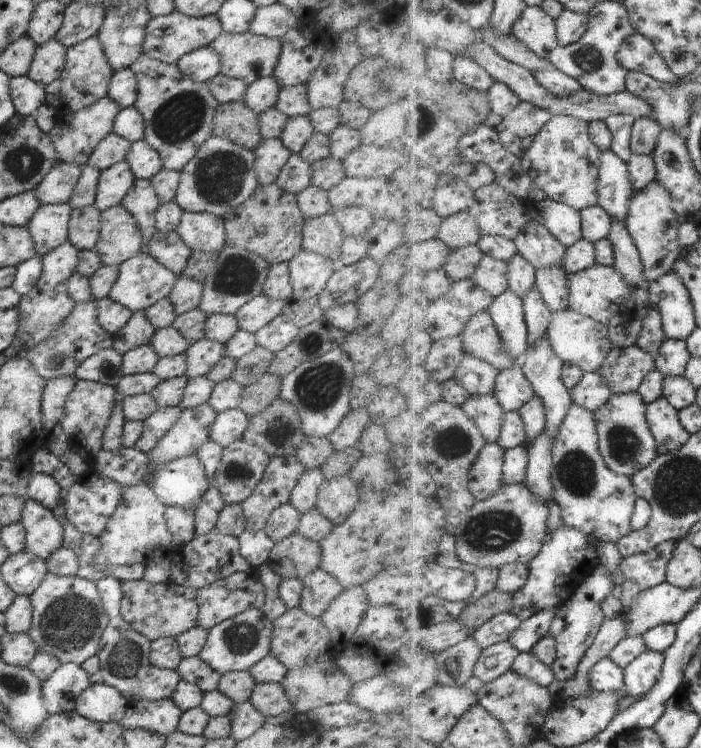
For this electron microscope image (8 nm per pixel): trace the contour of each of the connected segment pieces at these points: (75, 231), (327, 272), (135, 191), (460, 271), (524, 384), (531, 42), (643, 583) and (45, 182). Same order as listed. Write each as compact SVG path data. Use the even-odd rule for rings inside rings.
M94 204L73 209L69 218L69 241L79 250L95 250L101 229L101 210Z
M300 251L289 262L292 298L308 300L323 295L326 283L338 266L337 262L310 251Z
M135 179L121 205L136 219L138 228L144 236L141 252L146 253L151 233L156 231L155 214L161 205L151 180Z
M479 244L462 247L451 252L443 267L455 281L473 279L485 256Z
M526 355L521 356L514 368L508 368L508 370L501 371L499 374L495 394L507 412L519 411L537 397L534 384L530 382L530 378L526 376L524 371L527 360Z
M529 6L514 26L514 35L542 58L549 59L560 45L557 19L542 7Z
M677 541L668 542L652 552L623 559L625 581L617 593L624 608L630 608L634 598L639 598L646 590L667 581L669 562L674 558L676 544Z
M59 160L35 188L34 196L41 205L69 204L81 172L78 166Z

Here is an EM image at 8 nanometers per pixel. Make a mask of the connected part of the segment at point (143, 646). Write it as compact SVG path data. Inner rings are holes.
M104 577L98 579L95 584L108 616L108 624L101 638L102 643L96 652L100 660L98 674L101 675L101 682L118 690L129 703L170 699L176 685L182 680L180 673L174 669L161 669L150 663L151 641L132 630L120 614L123 596L121 582L112 577Z

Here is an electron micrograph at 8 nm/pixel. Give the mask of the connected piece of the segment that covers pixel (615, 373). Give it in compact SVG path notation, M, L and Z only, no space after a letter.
M636 344L628 348L613 348L600 372L618 394L638 393L650 373L657 369L657 357Z

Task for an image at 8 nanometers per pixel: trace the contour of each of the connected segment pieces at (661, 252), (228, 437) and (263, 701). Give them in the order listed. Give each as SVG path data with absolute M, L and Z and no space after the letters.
M658 180L652 182L646 190L642 190L632 199L627 224L640 249L648 282L654 282L654 280L666 276L668 272L672 272L684 249L680 244L679 232L683 222L680 220L674 204L670 190L666 188L665 184L660 184Z
M240 409L217 413L212 430L210 430L210 439L222 448L230 446L232 442L242 439L242 435L246 432L248 419L249 417Z
M256 683L249 701L265 717L276 717L292 710L281 683Z

